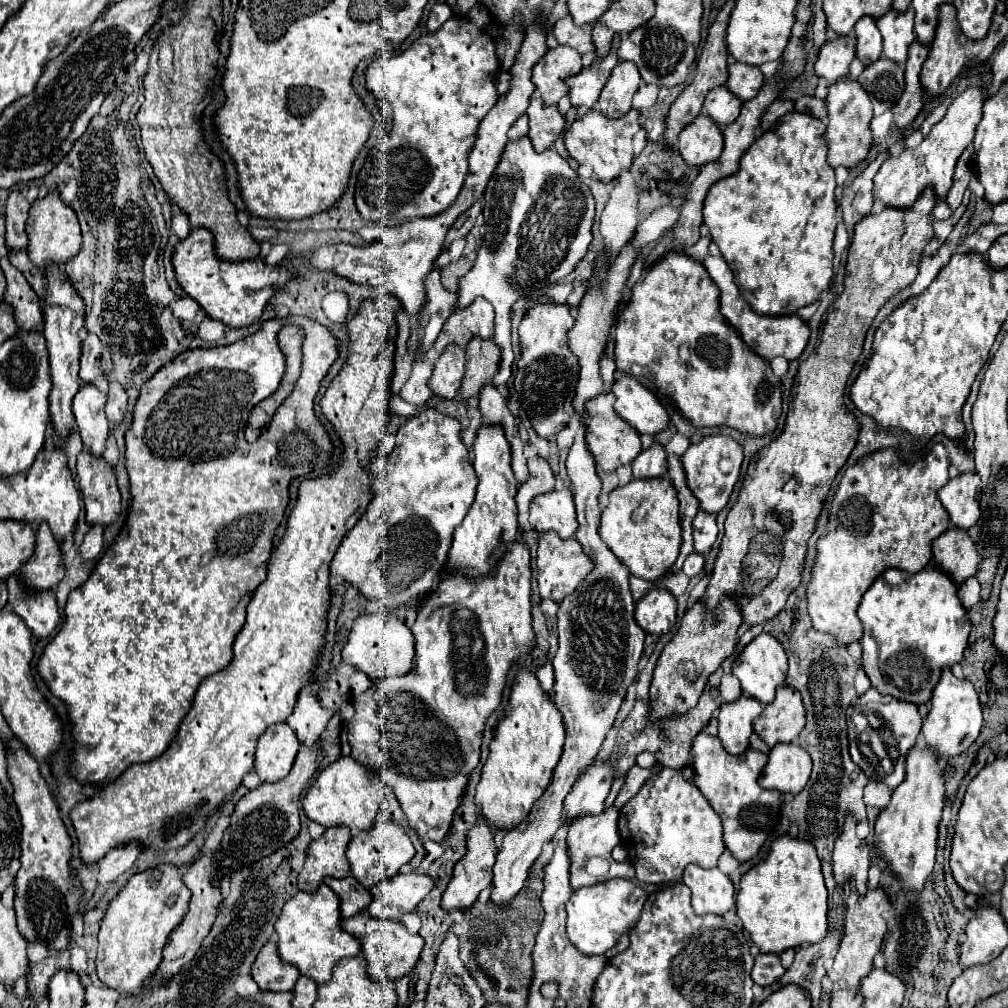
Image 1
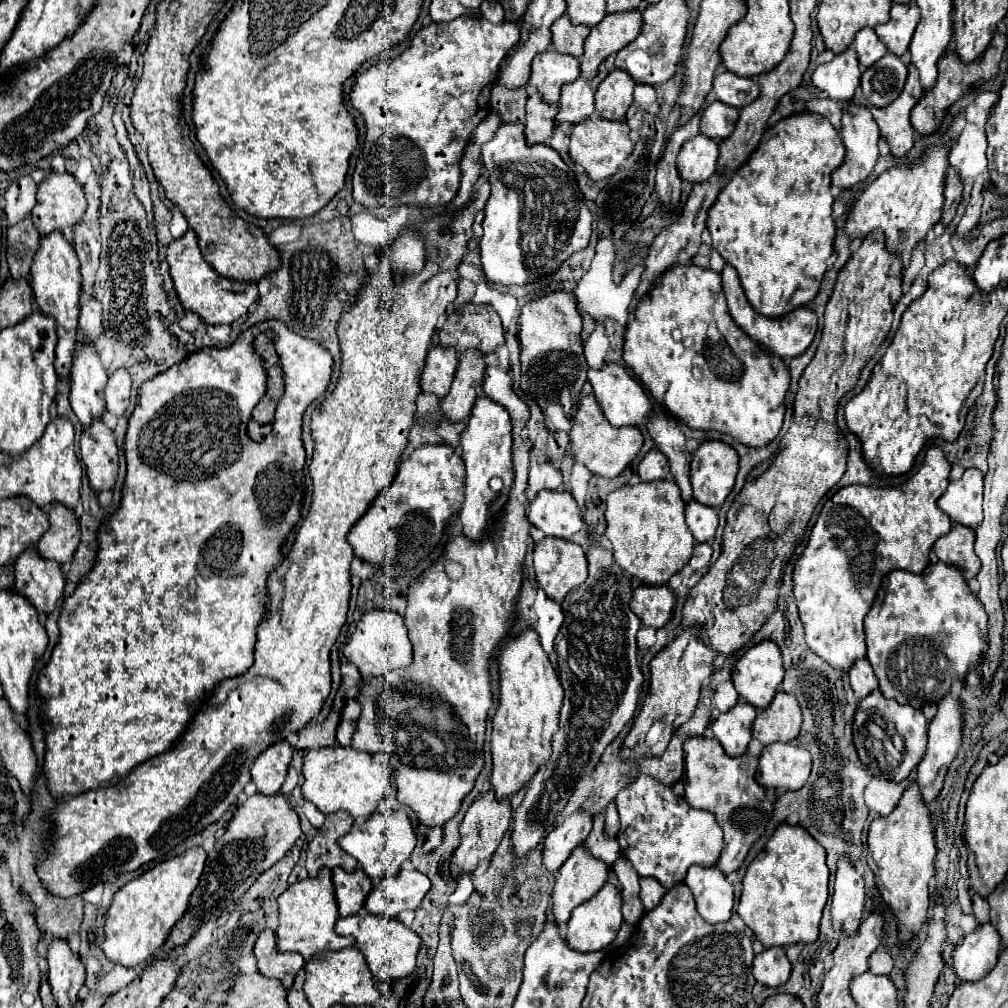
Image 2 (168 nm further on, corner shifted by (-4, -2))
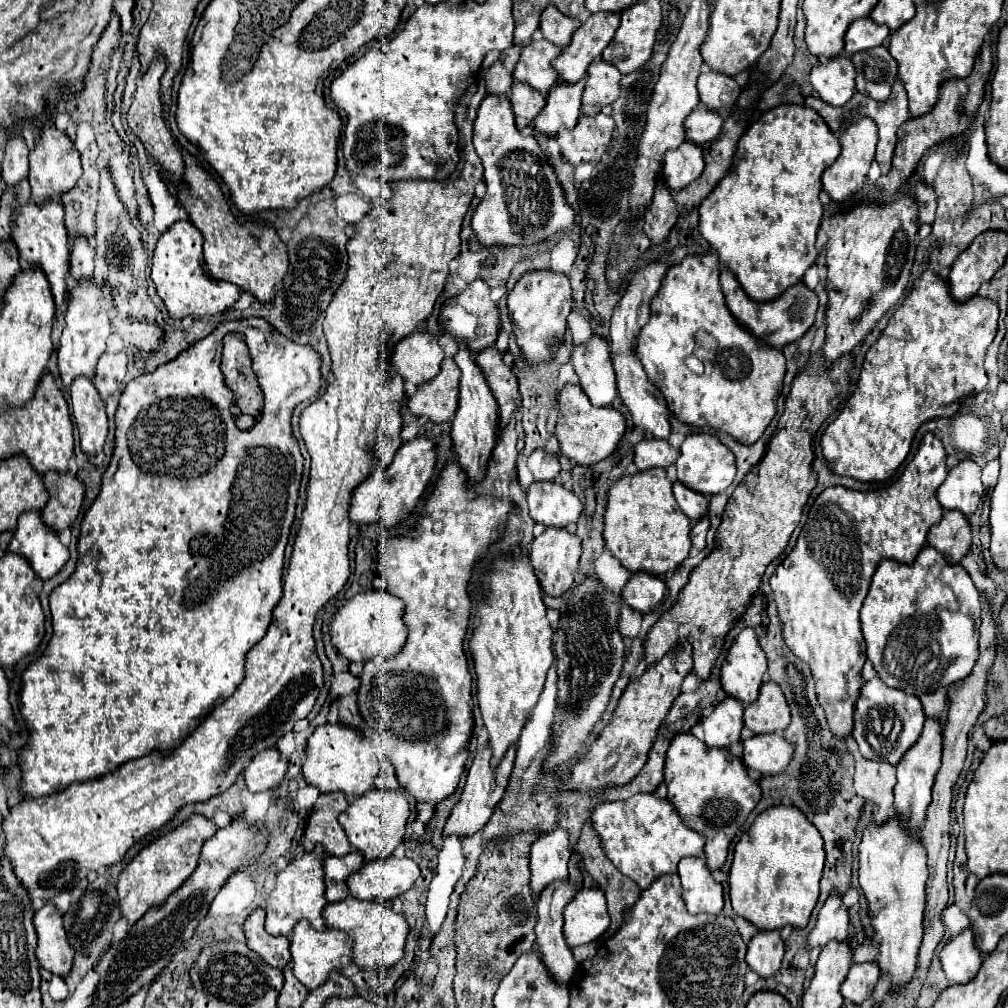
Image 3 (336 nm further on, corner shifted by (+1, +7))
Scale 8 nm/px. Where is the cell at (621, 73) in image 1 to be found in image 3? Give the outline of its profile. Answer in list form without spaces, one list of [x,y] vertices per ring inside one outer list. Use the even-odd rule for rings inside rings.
[[[605,60],[593,62],[587,70],[581,114],[597,116],[601,108],[611,106],[621,94],[619,80],[621,80],[621,72],[613,64]]]

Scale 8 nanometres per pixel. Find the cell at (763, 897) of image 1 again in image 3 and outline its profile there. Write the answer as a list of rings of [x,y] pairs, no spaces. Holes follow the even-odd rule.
[[[773,806],[765,810],[737,842],[729,872],[729,896],[733,910],[741,918],[765,930],[757,932],[747,944],[747,964],[761,978],[771,978],[781,970],[785,950],[779,930],[787,924],[793,928],[807,926],[819,898],[823,864],[823,838],[795,806]]]

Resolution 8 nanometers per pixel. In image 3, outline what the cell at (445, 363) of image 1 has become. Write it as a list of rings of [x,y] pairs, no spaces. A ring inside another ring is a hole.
[[[415,332],[395,346],[391,362],[403,380],[421,386],[441,372],[443,358],[437,336]]]

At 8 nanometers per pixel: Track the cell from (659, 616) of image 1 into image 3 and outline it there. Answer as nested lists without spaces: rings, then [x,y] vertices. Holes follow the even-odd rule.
[[[635,572],[629,582],[623,586],[621,596],[627,606],[641,614],[649,614],[655,610],[655,606],[665,598],[667,584],[649,574],[649,572]]]

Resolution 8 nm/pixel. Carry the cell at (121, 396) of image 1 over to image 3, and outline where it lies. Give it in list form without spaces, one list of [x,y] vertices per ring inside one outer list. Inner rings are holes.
[[[123,352],[103,354],[99,358],[93,384],[103,400],[107,400],[111,394],[119,392],[123,378],[125,378],[125,372],[127,372],[127,356]]]

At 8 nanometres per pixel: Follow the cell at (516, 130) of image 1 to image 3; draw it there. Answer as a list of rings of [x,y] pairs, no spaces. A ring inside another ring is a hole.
[[[509,48],[505,52],[501,52],[499,62],[495,62],[485,74],[485,84],[487,84],[487,94],[493,96],[509,96],[509,90],[513,86],[513,70],[517,66],[519,60],[519,52],[521,48]]]

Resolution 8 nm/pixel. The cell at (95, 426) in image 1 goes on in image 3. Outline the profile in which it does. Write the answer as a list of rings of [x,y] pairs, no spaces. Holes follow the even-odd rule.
[[[81,280],[71,296],[69,296],[69,304],[67,304],[67,312],[65,312],[65,328],[61,334],[61,348],[57,352],[59,356],[59,374],[63,380],[63,386],[69,388],[73,384],[75,378],[85,376],[85,378],[93,378],[95,374],[95,364],[101,358],[101,354],[105,352],[105,340],[111,334],[111,292],[107,286],[99,288],[95,284],[95,280]]]

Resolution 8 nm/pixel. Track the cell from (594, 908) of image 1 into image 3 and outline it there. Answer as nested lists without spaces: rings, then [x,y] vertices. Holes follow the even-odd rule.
[[[581,888],[563,910],[563,934],[571,948],[597,940],[609,928],[605,894],[593,888]]]

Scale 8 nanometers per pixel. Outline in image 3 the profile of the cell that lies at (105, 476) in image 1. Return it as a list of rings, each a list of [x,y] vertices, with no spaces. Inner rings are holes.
[[[77,378],[69,390],[73,416],[81,436],[81,450],[87,456],[95,456],[103,452],[105,438],[107,438],[107,412],[105,402],[99,398],[95,386],[87,378]]]

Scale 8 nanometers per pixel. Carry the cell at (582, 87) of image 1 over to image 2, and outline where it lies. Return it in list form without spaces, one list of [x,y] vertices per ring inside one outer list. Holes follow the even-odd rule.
[[[576,79],[562,87],[560,101],[558,101],[558,113],[554,117],[556,127],[562,123],[582,123],[594,113],[594,85],[586,79]]]

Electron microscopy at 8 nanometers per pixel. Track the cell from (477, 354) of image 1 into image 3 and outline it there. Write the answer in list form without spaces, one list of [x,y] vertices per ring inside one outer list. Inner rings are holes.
[[[445,358],[441,364],[441,372],[431,382],[419,386],[417,392],[409,398],[407,402],[409,410],[437,424],[453,420],[453,414],[457,412],[459,380],[461,380],[461,370],[457,370],[453,358]]]

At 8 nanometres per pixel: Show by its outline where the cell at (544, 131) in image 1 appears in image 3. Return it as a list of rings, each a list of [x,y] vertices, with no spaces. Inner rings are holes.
[[[515,82],[511,90],[511,106],[515,112],[517,128],[527,128],[533,122],[533,118],[541,112],[541,108],[545,108],[545,102],[547,98],[541,92],[533,90],[525,82]]]

